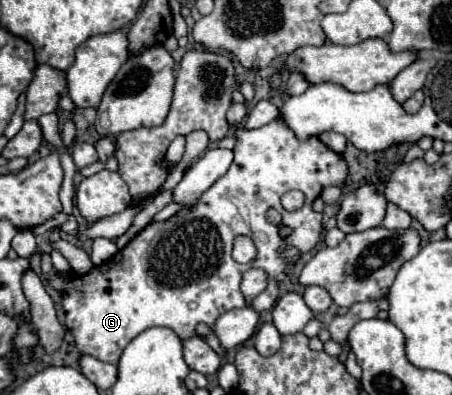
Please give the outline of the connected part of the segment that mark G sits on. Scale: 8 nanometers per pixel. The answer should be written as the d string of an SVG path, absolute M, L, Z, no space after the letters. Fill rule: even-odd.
M278 118L256 130L236 130L236 134L238 142L234 146L230 170L218 178L196 204L180 210L174 218L152 222L106 264L80 276L72 274L64 280L54 272L50 254L42 254L42 274L46 282L62 294L66 328L74 336L78 354L90 354L102 362L118 364L126 344L150 326L170 328L180 340L186 340L196 336L194 328L198 322L212 326L222 312L244 306L264 312L276 304L276 276L292 272L278 256L278 250L292 244L300 254L308 254L318 244L322 214L312 210L312 202L324 186L342 186L348 166L342 154L324 146L316 136L298 140L292 128ZM288 190L304 192L306 200L300 210L286 212L282 208L280 196ZM268 208L276 208L284 222L294 228L290 242L282 242L278 228L268 224ZM238 236L250 236L254 240L256 258L248 264L240 264L232 258L234 240ZM248 268L262 268L268 274L268 288L250 304L240 292L240 280Z

